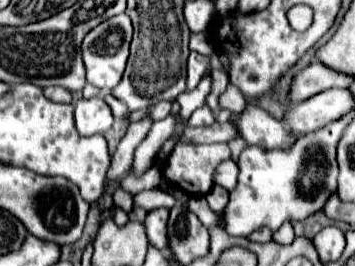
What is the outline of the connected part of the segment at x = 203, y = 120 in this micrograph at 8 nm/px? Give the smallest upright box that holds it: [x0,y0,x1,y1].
[188,107,214,127]

